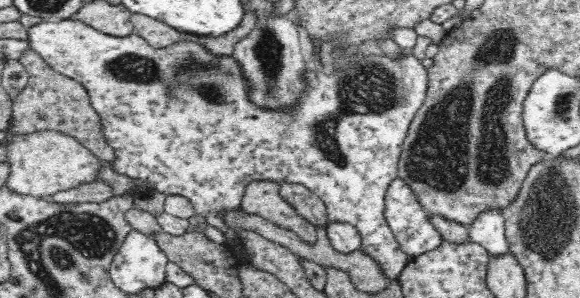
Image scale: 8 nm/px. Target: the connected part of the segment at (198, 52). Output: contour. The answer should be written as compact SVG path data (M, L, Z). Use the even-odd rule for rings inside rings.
M68 18L52 22L41 20L39 24L29 27L28 31L29 46L37 51L52 69L79 81L84 86L92 107L99 115L101 135L103 135L103 139L105 139L107 145L111 147L111 151L113 151L113 155L115 155L115 158L111 161L111 170L130 178L135 185L139 186L139 190L143 190L142 196L159 193L165 196L179 194L180 196L189 198L196 214L203 216L207 225L222 232L224 236L223 243L230 247L239 262L243 263L244 260L241 256L242 252L239 250L239 243L237 243L236 230L225 223L225 215L223 214L240 208L244 191L248 185L266 181L277 183L279 186L284 183L301 185L313 192L313 194L319 196L326 206L327 220L345 221L355 226L361 237L360 250L365 253L365 255L375 259L379 271L381 271L383 276L386 276L387 279L397 279L409 262L410 257L402 250L396 236L388 227L386 218L384 217L384 200L389 186L397 179L397 164L399 164L403 141L405 141L405 138L408 136L409 127L413 118L415 118L416 111L418 111L419 107L424 103L429 86L428 68L423 65L421 59L413 54L412 48L401 49L397 57L391 57L386 53L367 54L367 47L347 49L332 49L332 47L330 47L328 51L331 56L331 70L325 70L325 64L319 60L320 49L314 44L312 58L315 62L319 62L319 68L313 72L302 72L303 84L305 86L303 92L300 92L296 101L291 103L288 107L269 108L263 107L263 105L257 105L257 103L251 99L251 88L249 88L249 82L247 82L245 74L243 74L243 67L241 67L241 63L239 63L233 55L215 54L215 52L212 52L201 42L180 40L169 46L159 48L151 46L151 44L135 32L132 32L130 35L123 35L122 37L119 35L105 34L103 31L89 26L83 21ZM309 74L313 74L315 80L307 80Z

